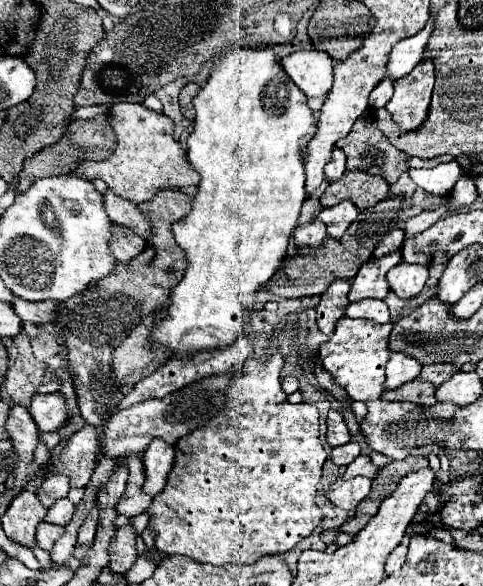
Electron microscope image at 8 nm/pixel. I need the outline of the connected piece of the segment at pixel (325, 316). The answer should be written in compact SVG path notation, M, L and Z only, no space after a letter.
M336 280L328 286L328 290L322 294L322 300L316 308L316 324L320 328L320 332L324 334L332 334L336 320L344 316L348 302L348 290L350 290L350 282L348 280Z

